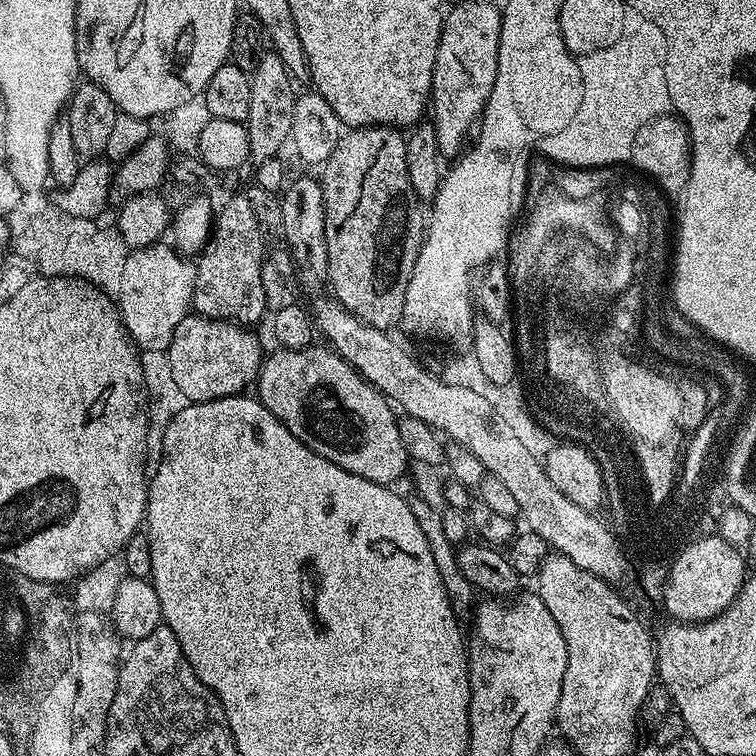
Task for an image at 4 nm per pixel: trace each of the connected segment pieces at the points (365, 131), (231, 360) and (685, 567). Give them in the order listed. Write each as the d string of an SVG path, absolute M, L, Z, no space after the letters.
M377 126L374 128L353 128L345 131L340 137L334 152L330 158L322 165L324 177L319 177L319 183L324 191L325 198L325 236L326 250L329 254L327 283L332 283L330 288L331 295L335 296L336 301L348 311L351 316L357 316L362 322L366 322L375 328L385 330L391 329L391 324L399 325L404 315L404 303L408 297L408 283L410 274L416 271L416 259L426 235L426 212L422 209L422 201L416 197L414 186L410 186L410 174L406 170L406 146L405 137L397 129L387 126Z
M189 314L178 322L174 338L168 345L170 374L180 380L185 401L210 402L214 398L239 396L244 388L260 375L262 351L260 340L254 331L233 323L231 320L217 320L197 314Z
M704 536L691 541L674 558L675 572L672 572L672 580L668 586L668 607L664 612L673 621L681 624L701 624L704 620L713 620L722 610L734 602L734 598L739 594L740 588L746 579L746 556L737 545L724 541L720 536Z

